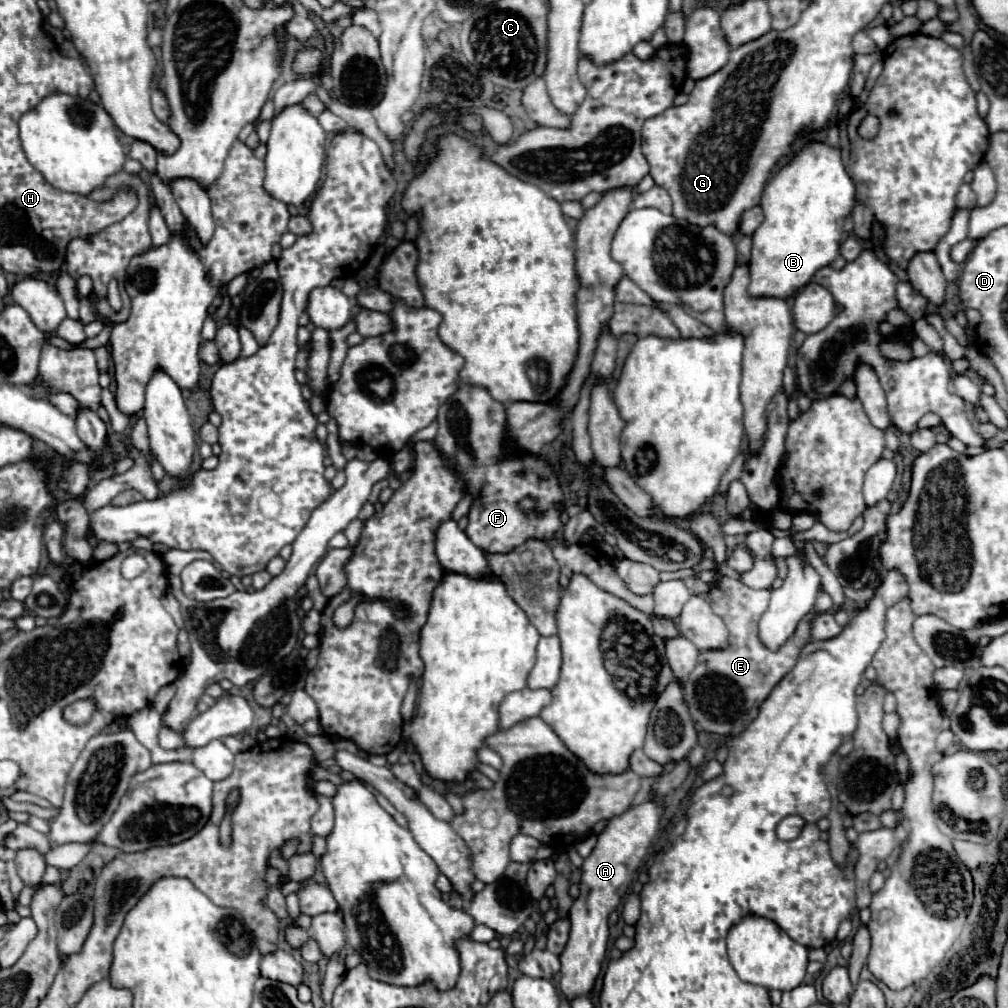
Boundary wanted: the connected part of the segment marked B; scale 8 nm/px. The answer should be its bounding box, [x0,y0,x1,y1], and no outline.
[750,141,856,299]

